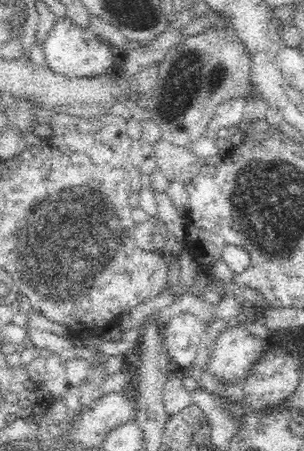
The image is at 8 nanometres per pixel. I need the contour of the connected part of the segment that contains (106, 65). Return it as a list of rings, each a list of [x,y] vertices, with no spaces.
[[[67,16],[57,18],[57,23],[41,46],[45,54],[46,66],[56,74],[70,78],[100,76],[116,67],[114,62],[116,49],[93,31],[73,23]]]

